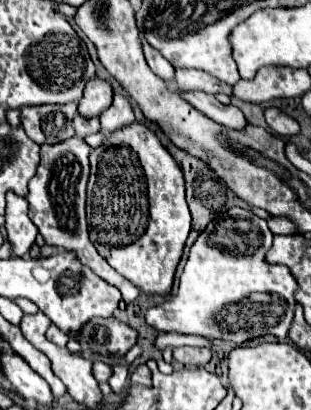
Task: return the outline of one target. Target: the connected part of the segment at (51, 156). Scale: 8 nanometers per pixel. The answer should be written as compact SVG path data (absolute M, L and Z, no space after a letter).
M71 137L55 145L41 145L41 163L35 177L29 181L29 219L35 223L47 245L57 245L65 251L73 251L81 263L95 271L101 279L115 285L125 303L133 303L139 295L139 289L121 277L109 263L97 253L89 239L89 227L85 217L85 187L89 179L89 153L91 147L81 137Z

